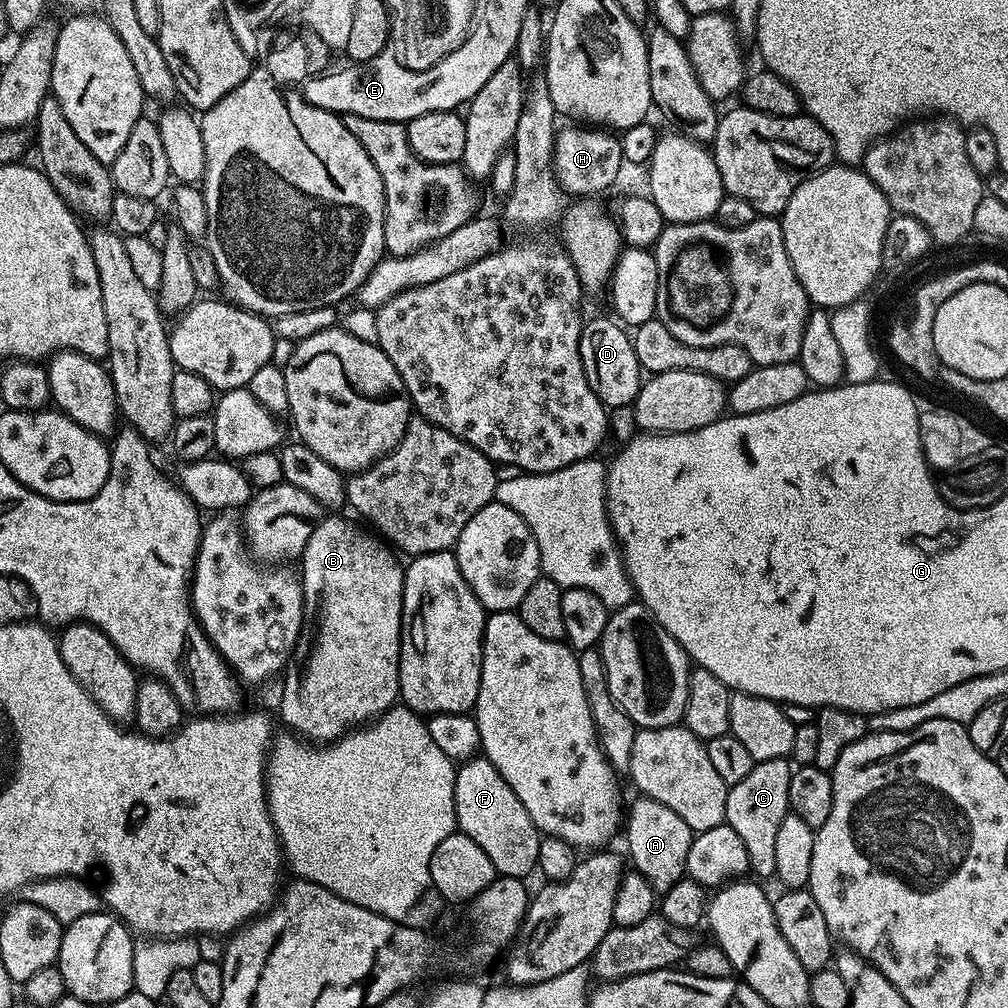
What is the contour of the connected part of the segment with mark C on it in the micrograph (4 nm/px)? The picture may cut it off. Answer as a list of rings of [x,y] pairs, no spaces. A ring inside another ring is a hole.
[[[787,759],[761,760],[753,763],[750,774],[746,774],[742,782],[731,785],[728,790],[724,819],[746,845],[749,869],[760,876],[772,878],[776,875],[774,845],[782,818],[790,815],[788,799],[793,771],[793,765]]]

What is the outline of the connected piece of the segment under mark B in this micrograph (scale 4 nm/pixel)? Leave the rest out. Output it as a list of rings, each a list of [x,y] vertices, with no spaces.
[[[328,514],[321,519],[314,534],[310,534],[310,542],[306,542],[304,553],[298,558],[300,585],[304,595],[304,627],[300,634],[300,641],[296,643],[296,649],[292,651],[290,663],[282,673],[284,689],[280,692],[280,716],[288,727],[285,729],[291,730],[295,735],[309,742],[338,740],[348,732],[367,725],[393,707],[400,694],[400,631],[402,630],[402,602],[404,601],[404,568],[396,561],[397,553],[379,535],[373,534],[355,519],[347,520],[346,517],[340,515],[344,514]]]

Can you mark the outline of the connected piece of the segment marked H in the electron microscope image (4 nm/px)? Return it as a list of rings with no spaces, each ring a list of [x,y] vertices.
[[[596,126],[561,127],[556,133],[556,145],[552,151],[552,170],[556,173],[556,182],[565,193],[573,192],[573,197],[588,198],[592,192],[604,192],[620,176],[620,168],[625,167],[624,155],[620,149],[619,139],[611,131],[601,130]]]

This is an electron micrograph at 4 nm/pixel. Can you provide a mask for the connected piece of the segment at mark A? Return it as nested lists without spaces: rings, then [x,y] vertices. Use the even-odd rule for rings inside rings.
[[[649,796],[636,798],[626,812],[626,832],[628,828],[627,859],[635,871],[650,882],[650,886],[658,894],[670,890],[674,882],[685,879],[686,854],[690,854],[690,842],[694,833],[670,806],[662,806],[662,802],[654,802]]]

